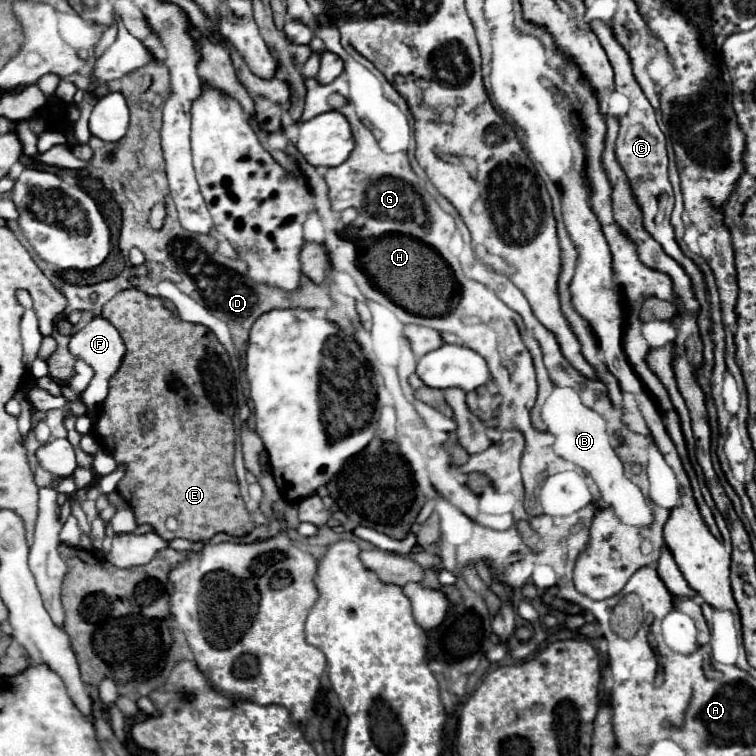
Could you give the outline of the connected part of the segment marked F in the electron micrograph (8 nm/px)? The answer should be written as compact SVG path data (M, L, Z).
M102 316L100 318L94 318L86 328L82 328L80 332L71 335L69 343L69 350L80 360L84 360L88 366L94 368L96 376L92 378L92 410L96 410L106 394L108 394L108 380L112 378L112 374L122 366L122 360L126 356L126 346L124 346L124 340L120 336L120 332L108 322L104 320Z

